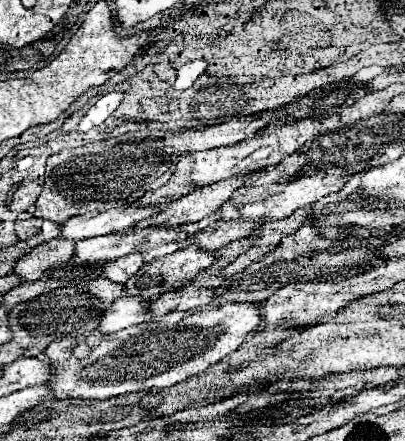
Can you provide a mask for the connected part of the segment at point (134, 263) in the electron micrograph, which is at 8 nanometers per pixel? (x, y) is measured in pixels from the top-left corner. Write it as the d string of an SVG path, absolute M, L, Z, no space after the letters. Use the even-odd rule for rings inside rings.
M134 252L134 254L128 254L126 258L118 258L118 260L110 262L108 266L104 266L104 276L112 282L126 284L128 278L132 278L142 268L142 264L144 264L142 254Z

